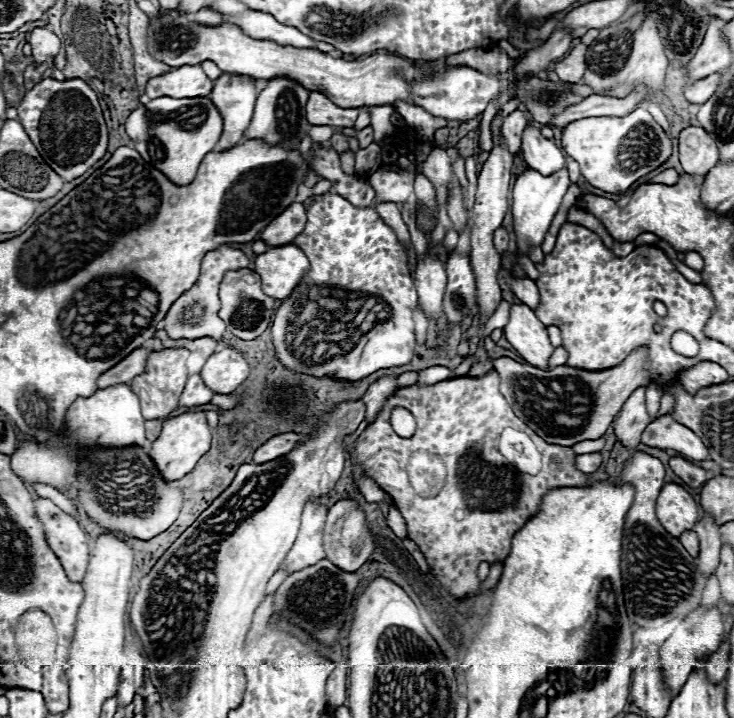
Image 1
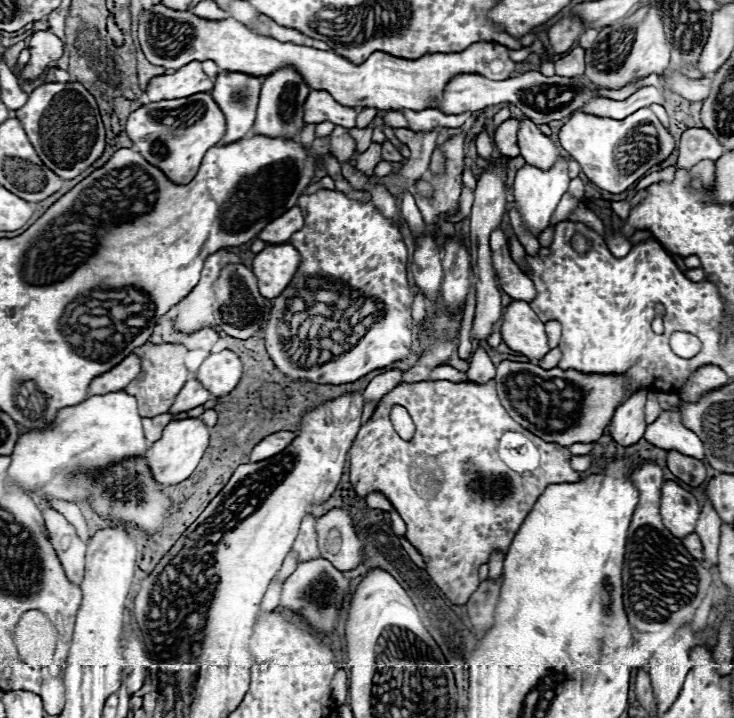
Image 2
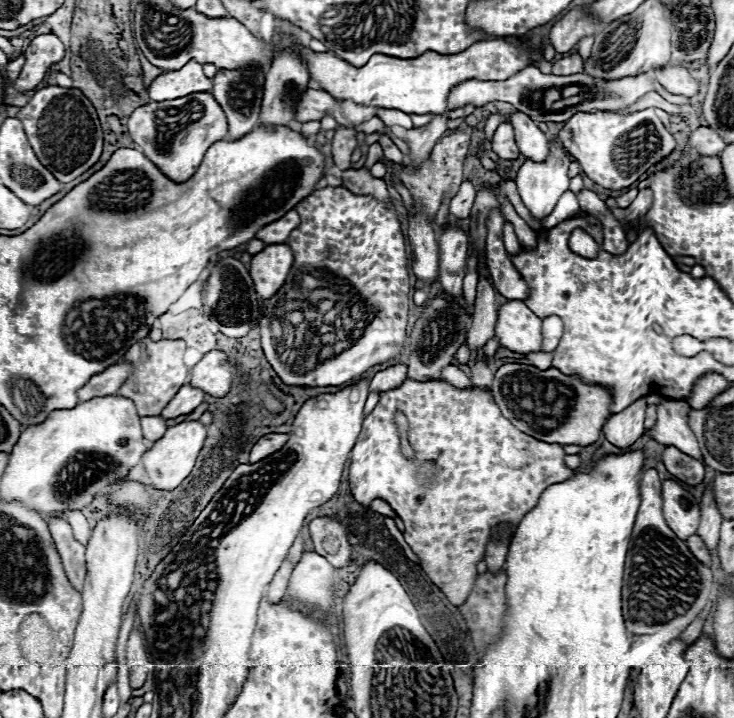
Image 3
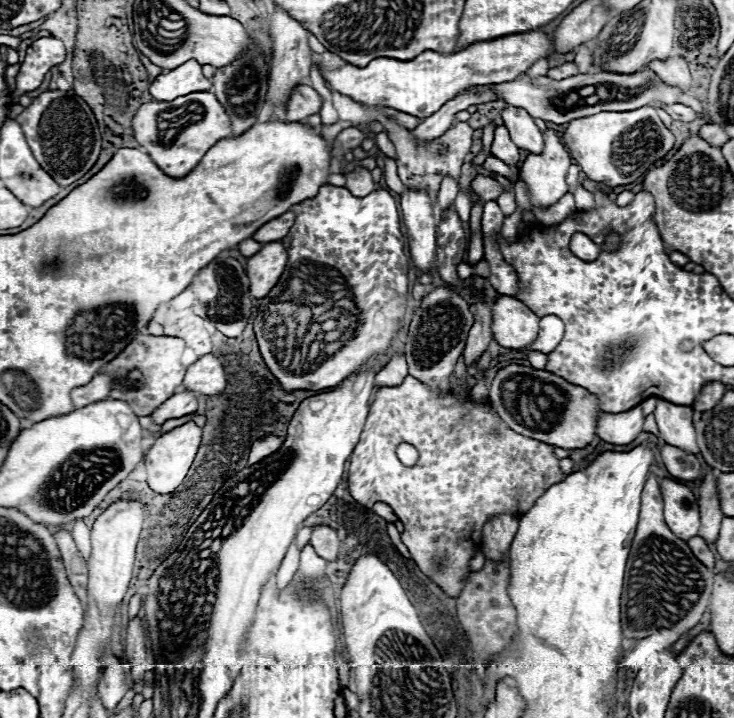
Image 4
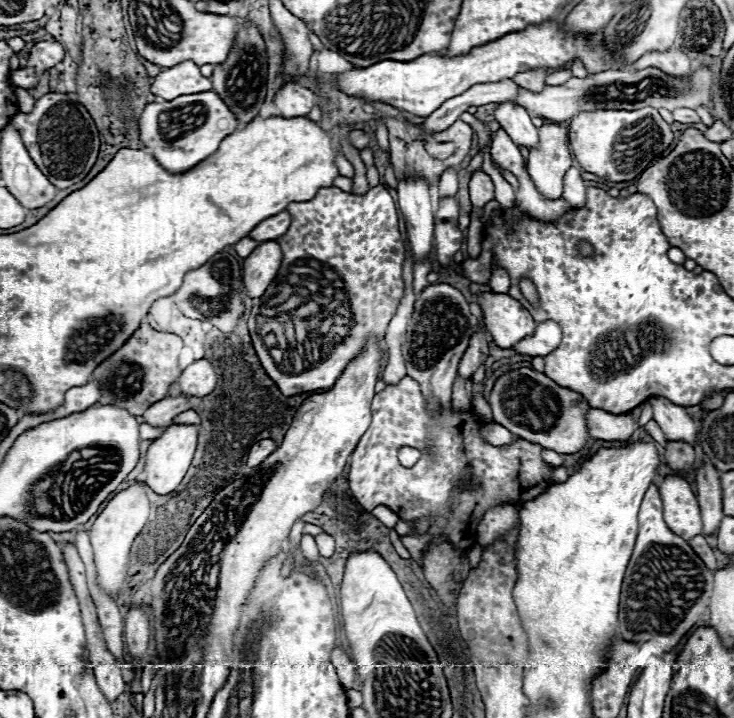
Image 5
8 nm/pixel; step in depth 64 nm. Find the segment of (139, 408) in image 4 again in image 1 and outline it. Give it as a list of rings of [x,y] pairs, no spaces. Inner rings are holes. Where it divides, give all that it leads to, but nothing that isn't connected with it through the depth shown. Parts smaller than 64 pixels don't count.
[[[164,348],[160,352],[152,350],[146,362],[146,372],[140,374],[140,378],[134,378],[130,382],[132,390],[140,398],[142,414],[146,420],[158,420],[170,416],[178,408],[180,394],[184,392],[186,380],[188,380],[188,370],[186,370],[186,360],[188,360],[188,350],[184,348]]]

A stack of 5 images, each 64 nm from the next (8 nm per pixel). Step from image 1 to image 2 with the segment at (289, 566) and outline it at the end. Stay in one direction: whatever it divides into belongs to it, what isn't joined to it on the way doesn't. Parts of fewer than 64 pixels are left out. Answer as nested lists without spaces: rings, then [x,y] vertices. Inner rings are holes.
[[[310,512],[304,516],[300,534],[294,542],[294,552],[298,554],[298,564],[308,562],[312,558],[320,558],[318,538],[316,538],[316,520],[318,520],[318,516],[312,516]]]

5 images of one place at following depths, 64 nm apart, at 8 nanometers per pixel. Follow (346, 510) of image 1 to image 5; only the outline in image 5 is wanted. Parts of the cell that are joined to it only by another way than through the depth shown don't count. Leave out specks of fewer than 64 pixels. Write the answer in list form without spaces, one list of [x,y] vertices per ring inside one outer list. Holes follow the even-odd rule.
[[[322,532],[322,534],[314,536],[314,540],[316,540],[316,546],[318,546],[318,550],[320,550],[320,556],[330,558],[330,556],[334,554],[334,538],[332,538],[330,534]]]

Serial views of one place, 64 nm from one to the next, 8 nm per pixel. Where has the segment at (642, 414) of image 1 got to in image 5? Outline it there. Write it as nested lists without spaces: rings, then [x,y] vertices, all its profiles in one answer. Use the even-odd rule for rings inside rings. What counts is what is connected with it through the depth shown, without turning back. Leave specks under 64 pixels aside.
[[[592,408],[586,414],[588,432],[592,438],[608,442],[626,442],[638,428],[638,420],[628,414],[608,414],[604,410]]]

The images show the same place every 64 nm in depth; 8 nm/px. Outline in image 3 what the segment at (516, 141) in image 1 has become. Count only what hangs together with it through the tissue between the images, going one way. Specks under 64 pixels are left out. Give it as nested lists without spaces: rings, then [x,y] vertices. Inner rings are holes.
[[[504,122],[498,126],[498,130],[494,132],[494,138],[492,138],[492,150],[504,160],[516,160],[520,156],[516,142],[514,142],[512,124]]]

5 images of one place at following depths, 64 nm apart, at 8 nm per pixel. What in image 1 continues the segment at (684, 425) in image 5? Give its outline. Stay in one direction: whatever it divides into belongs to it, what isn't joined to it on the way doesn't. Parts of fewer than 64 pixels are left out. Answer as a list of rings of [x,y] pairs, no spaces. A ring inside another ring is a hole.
[[[660,416],[644,430],[642,442],[660,450],[676,450],[692,460],[708,460],[710,452],[704,442],[686,426],[672,420],[672,416]]]

